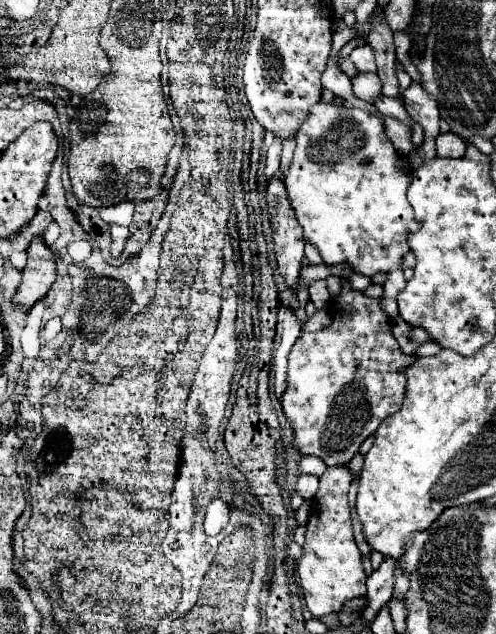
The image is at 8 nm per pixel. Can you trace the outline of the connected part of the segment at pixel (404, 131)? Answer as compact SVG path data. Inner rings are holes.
M385 117L385 133L387 137L393 141L395 149L403 155L407 155L409 151L413 151L413 143L411 143L411 129L407 123Z

